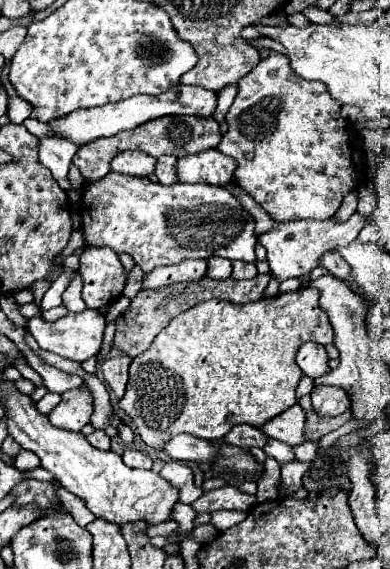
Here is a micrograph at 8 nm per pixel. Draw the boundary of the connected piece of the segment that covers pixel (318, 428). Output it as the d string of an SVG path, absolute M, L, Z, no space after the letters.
M309 395L305 399L298 400L299 405L306 412L306 428L305 428L305 439L306 441L319 440L324 435L338 429L340 426L349 422L352 418L351 407L341 414L340 416L334 418L320 417L312 408L312 402L309 401Z

